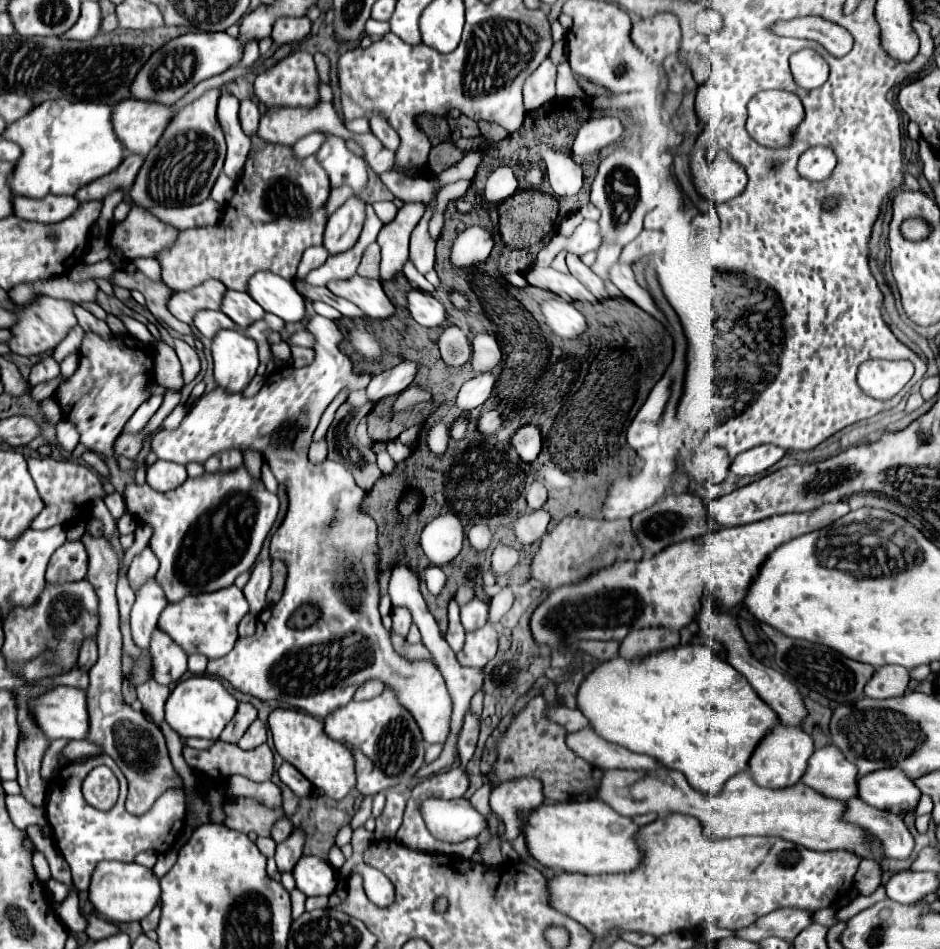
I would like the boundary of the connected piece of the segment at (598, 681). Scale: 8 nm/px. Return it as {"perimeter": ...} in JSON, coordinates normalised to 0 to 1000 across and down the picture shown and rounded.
{"perimeter":[[[723,680],[723,682],[717,682],[717,686],[706,686],[704,690],[696,690],[696,694],[687,694],[687,699],[679,699],[679,703],[668,703],[668,699],[662,699],[662,694],[653,692],[645,699],[640,699],[638,703],[634,703],[617,722],[615,726],[615,747],[621,749],[621,753],[628,758],[628,762],[632,762],[632,770],[643,777],[645,781],[649,783],[655,783],[655,785],[662,785],[674,793],[687,793],[696,800],[700,800],[706,808],[711,810],[719,810],[723,815],[730,817],[732,825],[743,831],[743,834],[749,834],[753,838],[764,838],[768,831],[770,831],[770,825],[774,821],[779,821],[783,815],[791,815],[796,812],[798,808],[798,798],[802,793],[802,789],[809,785],[809,781],[830,762],[828,753],[802,730],[802,726],[798,724],[798,720],[794,718],[791,711],[787,711],[777,699],[764,694],[751,680]]]}

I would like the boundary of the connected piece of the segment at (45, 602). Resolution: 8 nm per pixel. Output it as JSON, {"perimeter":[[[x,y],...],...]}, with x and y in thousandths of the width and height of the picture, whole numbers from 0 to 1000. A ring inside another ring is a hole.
{"perimeter":[[[91,610],[68,616],[49,616],[45,631],[36,644],[19,648],[19,652],[4,652],[4,690],[6,702],[23,714],[21,701],[40,692],[47,684],[60,686],[60,699],[68,704],[79,703],[79,682],[85,682],[91,669],[100,669],[104,659],[104,629]]]}

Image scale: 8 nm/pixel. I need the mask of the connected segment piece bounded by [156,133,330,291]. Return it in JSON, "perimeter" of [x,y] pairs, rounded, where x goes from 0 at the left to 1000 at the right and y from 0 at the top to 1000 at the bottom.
{"perimeter":[[[274,140],[266,142],[266,146],[268,146],[268,159],[262,168],[260,182],[251,195],[251,205],[243,212],[234,235],[223,239],[198,241],[194,243],[194,248],[189,248],[189,252],[181,260],[172,262],[166,269],[172,281],[172,294],[177,294],[177,298],[183,305],[202,307],[204,302],[221,294],[232,294],[243,305],[262,307],[264,296],[274,286],[289,286],[306,296],[313,296],[321,267],[332,258],[343,258],[343,248],[347,241],[347,227],[343,218],[351,205],[351,191],[347,180],[343,180],[343,174],[338,172],[336,163],[317,168],[313,163],[311,153],[285,151],[277,146]]]}

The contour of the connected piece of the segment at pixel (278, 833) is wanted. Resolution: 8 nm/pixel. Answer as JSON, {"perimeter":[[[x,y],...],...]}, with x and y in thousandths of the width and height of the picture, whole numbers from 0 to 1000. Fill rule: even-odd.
{"perimeter":[[[304,861],[304,863],[300,863],[300,867],[296,867],[296,871],[291,871],[291,876],[289,876],[289,884],[291,884],[294,888],[300,888],[302,884],[306,884],[306,882],[311,880],[311,876],[313,876],[313,871],[311,871],[309,863]]]}

